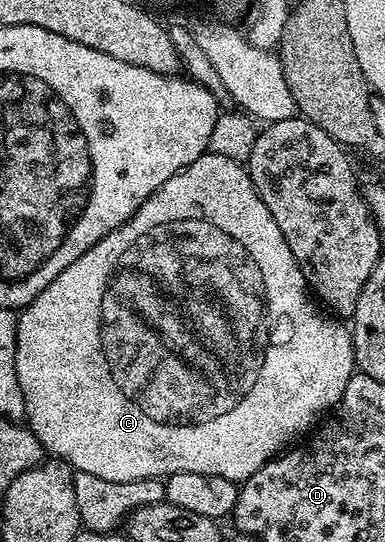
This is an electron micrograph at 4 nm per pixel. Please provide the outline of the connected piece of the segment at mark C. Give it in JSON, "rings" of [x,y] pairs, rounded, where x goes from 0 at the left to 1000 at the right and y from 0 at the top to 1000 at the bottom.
{"rings":[[[532,280],[514,295],[504,295],[504,303],[494,303],[452,325],[442,325],[442,332],[431,332],[431,339],[421,339],[421,347],[410,347],[410,354],[400,354],[364,378],[358,391],[348,391],[348,399],[335,410],[317,413],[265,443],[255,443],[255,450],[244,450],[244,458],[213,465],[213,472],[203,472],[203,480],[192,480],[192,487],[182,487],[182,494],[151,502],[151,509],[140,509],[140,517],[130,517],[130,524],[119,524],[119,531],[109,531],[109,539],[99,539],[94,552],[75,565],[60,566],[47,581],[42,675],[47,708],[55,710],[57,731],[65,738],[73,792],[112,819],[127,839],[174,852],[190,869],[234,871],[234,878],[265,878],[265,886],[306,886],[309,889],[379,886],[382,882],[426,886],[434,884],[436,876],[462,871],[514,871],[535,878],[584,882],[600,889],[629,893],[642,882],[660,878],[660,871],[670,871],[670,863],[681,863],[706,851],[740,827],[756,825],[782,804],[797,803],[855,758],[870,753],[899,723],[899,708],[927,681],[912,607],[891,592],[844,577],[816,555],[800,518],[784,509],[784,494],[774,494],[774,480],[764,480],[764,465],[753,465],[753,450],[743,450],[743,435],[732,435],[732,421],[722,421],[722,413],[712,413],[712,399],[701,399],[701,384],[691,384],[691,376],[681,376],[642,312],[626,301],[587,295],[587,288],[566,288],[548,280]]]}

